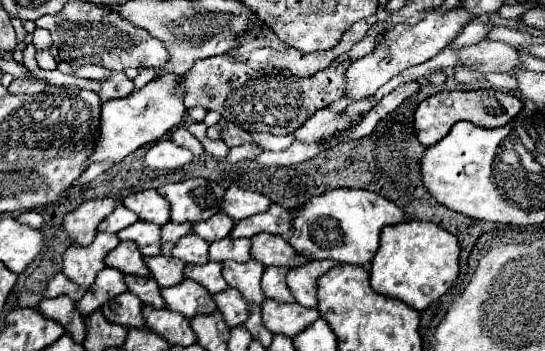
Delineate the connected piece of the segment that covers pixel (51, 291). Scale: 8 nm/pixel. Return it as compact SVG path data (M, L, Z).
M56 274L50 282L48 282L48 286L46 286L46 290L44 290L44 298L56 298L56 296L62 296L62 294L66 294L66 296L70 296L74 302L78 302L82 296L84 296L84 288L80 288L78 284L74 284L72 280L68 280L64 274Z

